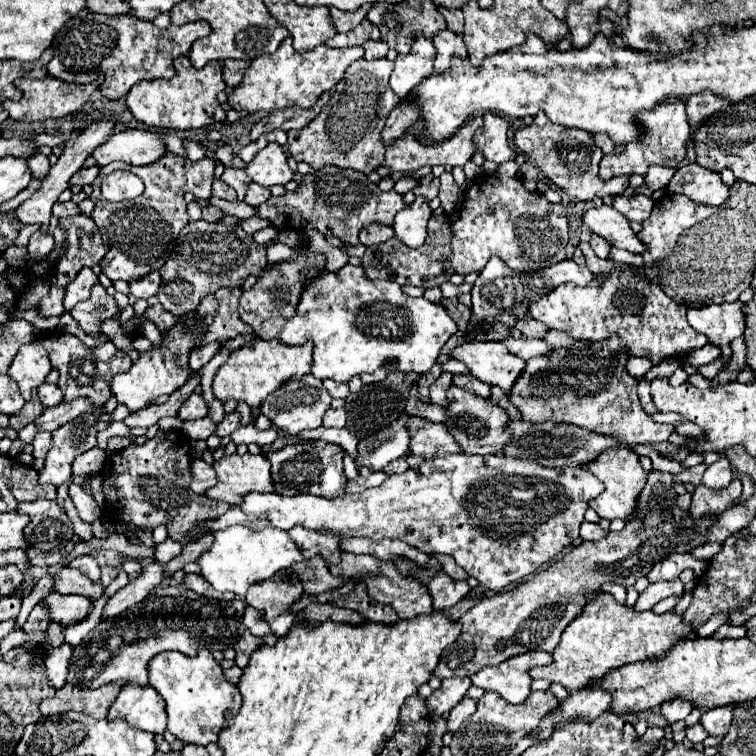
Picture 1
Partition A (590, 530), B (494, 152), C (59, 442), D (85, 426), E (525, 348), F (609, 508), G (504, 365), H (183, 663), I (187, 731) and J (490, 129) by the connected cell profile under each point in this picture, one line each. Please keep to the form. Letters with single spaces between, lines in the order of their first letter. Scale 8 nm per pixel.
A
B J
C D
E
F
G
H I

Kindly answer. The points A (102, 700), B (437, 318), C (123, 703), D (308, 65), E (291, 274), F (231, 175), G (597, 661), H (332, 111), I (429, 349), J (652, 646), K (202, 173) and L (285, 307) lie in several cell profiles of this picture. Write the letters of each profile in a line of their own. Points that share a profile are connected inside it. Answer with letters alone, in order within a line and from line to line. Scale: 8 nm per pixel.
A
B I
C
D
E L
F
G J
H
K

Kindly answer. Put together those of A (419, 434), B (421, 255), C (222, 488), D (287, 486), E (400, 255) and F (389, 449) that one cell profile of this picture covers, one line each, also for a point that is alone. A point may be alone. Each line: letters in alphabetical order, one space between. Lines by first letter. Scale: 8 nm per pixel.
A
B E
C
D
F

